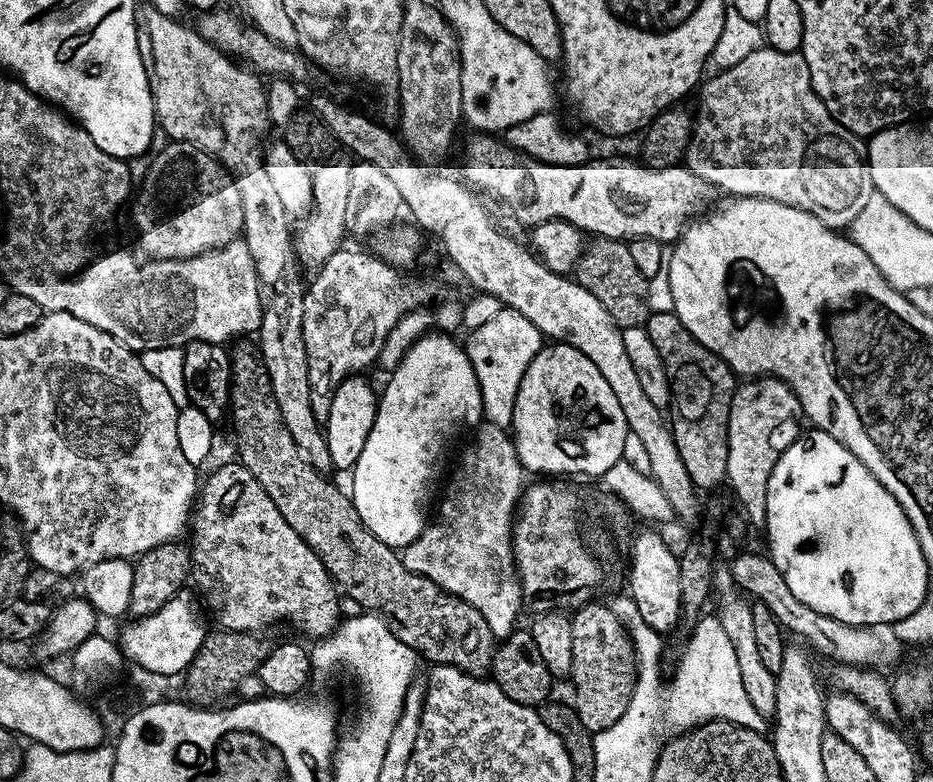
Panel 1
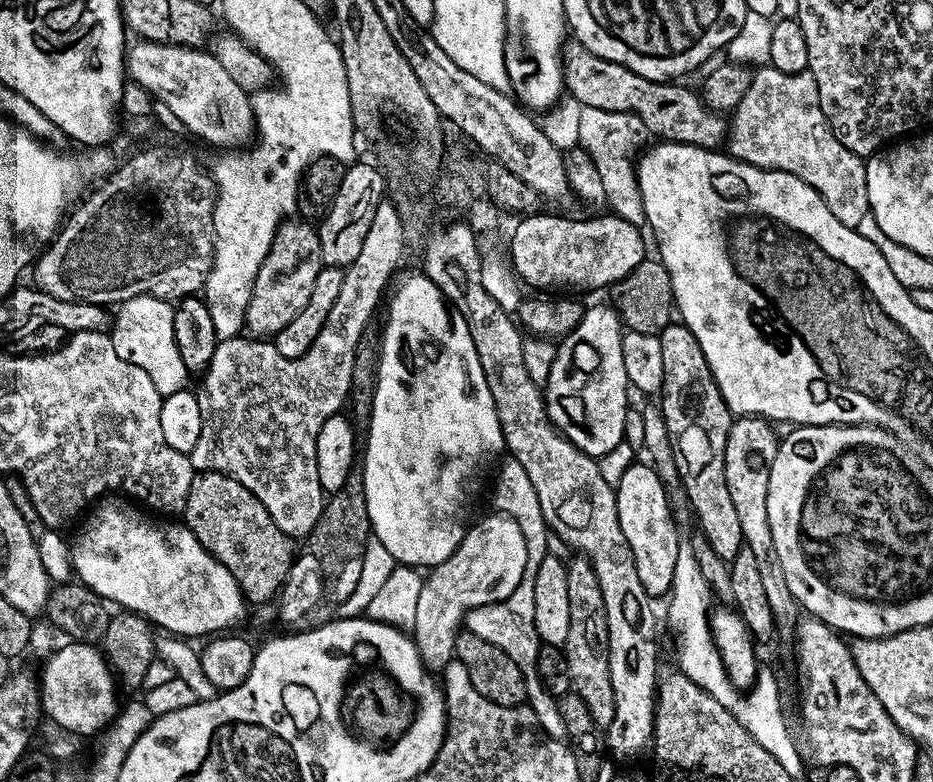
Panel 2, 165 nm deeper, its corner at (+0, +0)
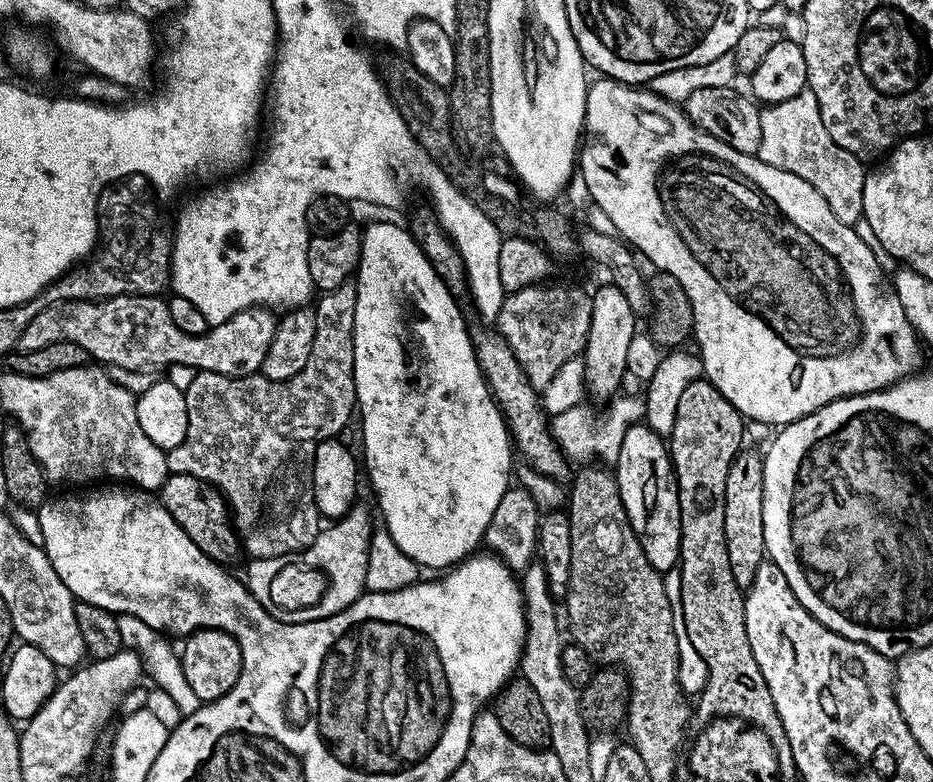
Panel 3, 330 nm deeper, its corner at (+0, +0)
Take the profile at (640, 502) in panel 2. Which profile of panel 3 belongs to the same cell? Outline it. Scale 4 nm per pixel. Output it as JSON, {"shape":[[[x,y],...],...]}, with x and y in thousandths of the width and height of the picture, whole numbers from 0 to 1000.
{"shape":[[[690,540],[675,545],[671,550],[671,560],[667,560],[667,575],[662,575],[658,607],[667,647],[673,659],[673,671],[680,678],[692,708],[692,719],[697,719],[697,724],[701,724],[701,729],[708,734],[721,730],[729,720],[729,624],[725,620],[725,600],[720,596],[718,573],[713,559],[702,554]]]}

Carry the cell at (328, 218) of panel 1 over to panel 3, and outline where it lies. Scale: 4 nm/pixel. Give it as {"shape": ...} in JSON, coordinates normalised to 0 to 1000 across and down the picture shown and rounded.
{"shape":[[[137,375],[118,379],[111,384],[73,382],[55,389],[46,394],[30,414],[25,436],[36,445],[51,442],[60,435],[78,436],[80,441],[88,442],[104,464],[120,465],[133,476],[150,476],[160,472],[159,468],[191,465],[204,468],[206,473],[242,478],[251,483],[273,480],[278,474],[294,430],[297,408],[290,395],[274,390],[249,403],[242,412],[224,418],[217,428],[208,430],[191,421],[182,405],[181,391],[175,380]]]}

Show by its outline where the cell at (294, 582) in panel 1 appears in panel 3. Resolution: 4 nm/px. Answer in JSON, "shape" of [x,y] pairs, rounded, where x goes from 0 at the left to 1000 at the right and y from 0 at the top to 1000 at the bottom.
{"shape":[[[191,604],[177,614],[176,623],[170,625],[169,638],[178,652],[182,652],[186,668],[191,668],[191,673],[204,683],[204,693],[208,693],[208,698],[212,698],[212,703],[220,706],[224,714],[245,719],[253,710],[258,710],[259,696],[247,664],[247,646],[234,625],[211,609]]]}

